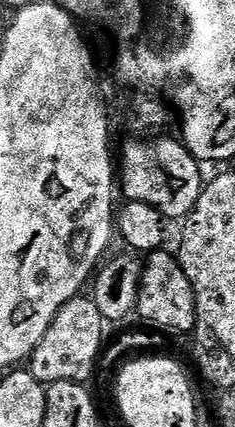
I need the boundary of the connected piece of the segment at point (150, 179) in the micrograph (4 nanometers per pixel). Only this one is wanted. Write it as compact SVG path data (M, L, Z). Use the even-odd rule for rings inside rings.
M156 137L148 142L144 142L140 139L134 139L128 142L122 149L122 159L119 158L118 161L118 185L122 194L124 193L124 199L129 202L144 202L157 209L158 212L166 219L171 219L171 217L179 217L179 219L185 219L189 217L190 212L196 207L196 203L200 199L202 190L204 188L204 176L202 177L203 166L198 162L194 156L187 151L186 146L182 144L181 140L175 139L174 141L170 137Z

